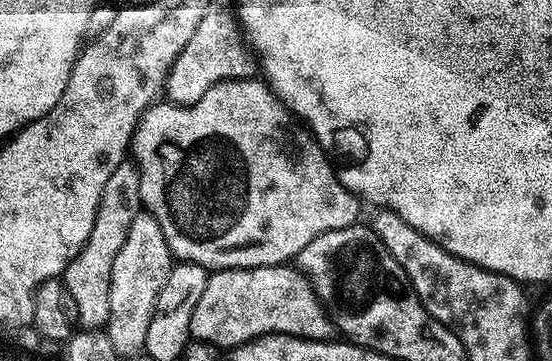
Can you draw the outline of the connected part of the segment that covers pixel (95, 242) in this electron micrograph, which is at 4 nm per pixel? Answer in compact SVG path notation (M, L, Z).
M126 158L118 170L110 174L110 182L106 182L106 190L102 190L90 238L86 238L82 250L64 267L62 273L66 290L70 290L70 298L74 298L76 319L81 329L100 330L107 325L110 318L110 274L114 270L114 258L118 258L118 250L122 250L126 234L130 234L130 225L141 210L140 170L131 159Z

